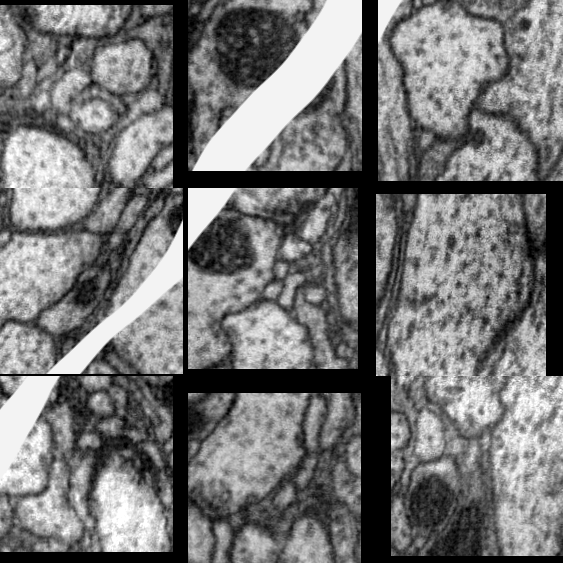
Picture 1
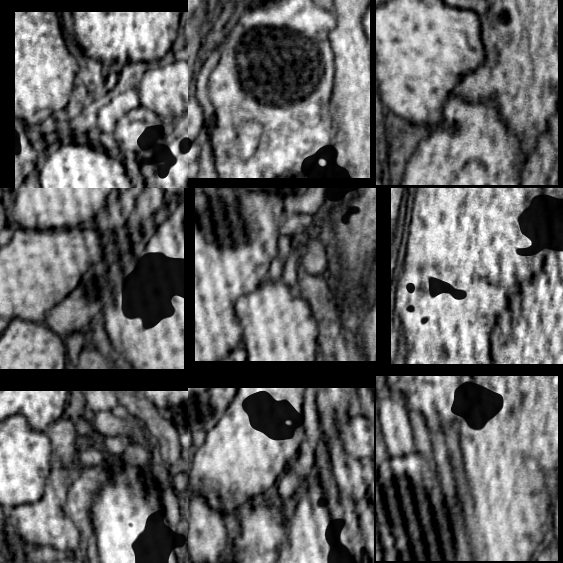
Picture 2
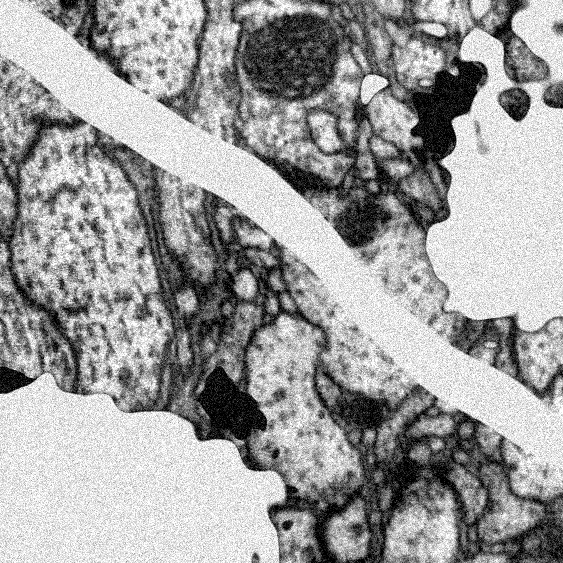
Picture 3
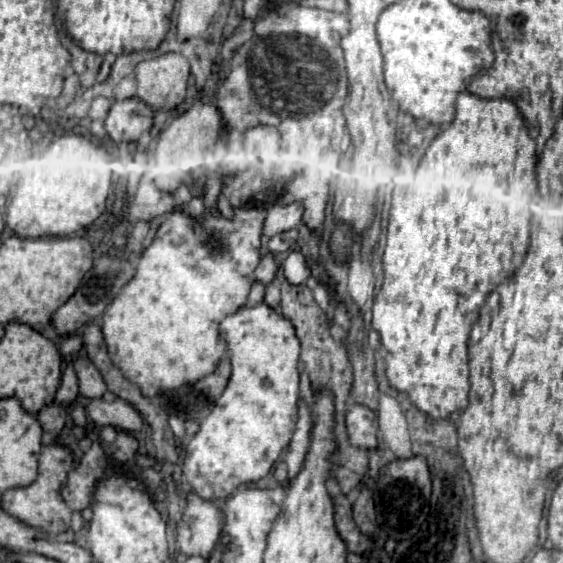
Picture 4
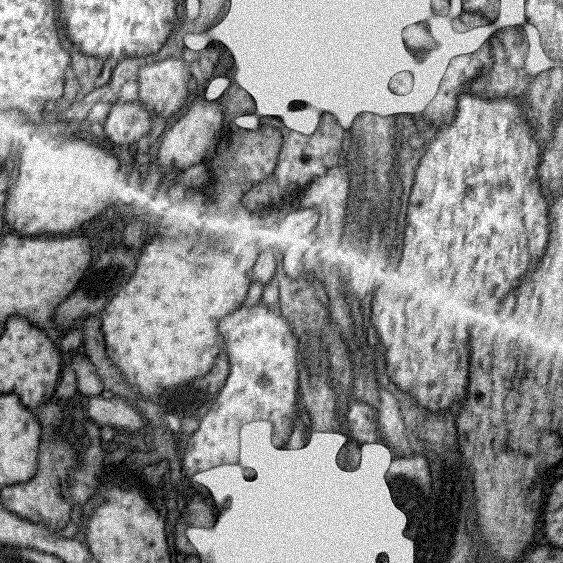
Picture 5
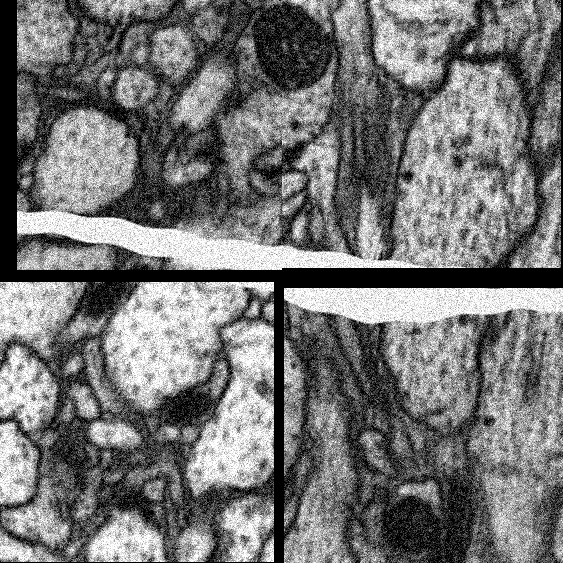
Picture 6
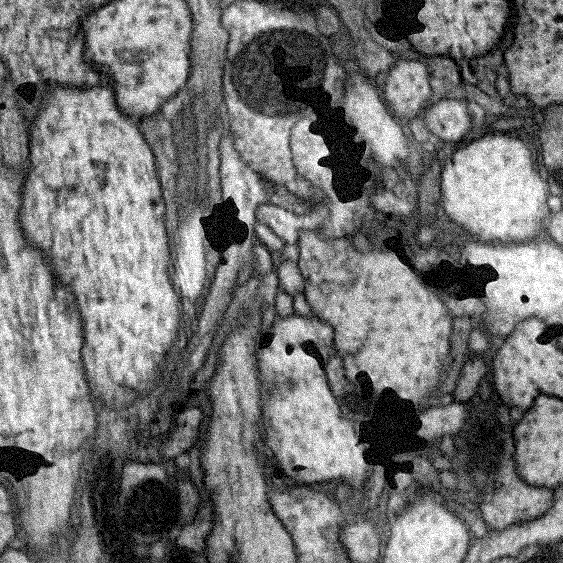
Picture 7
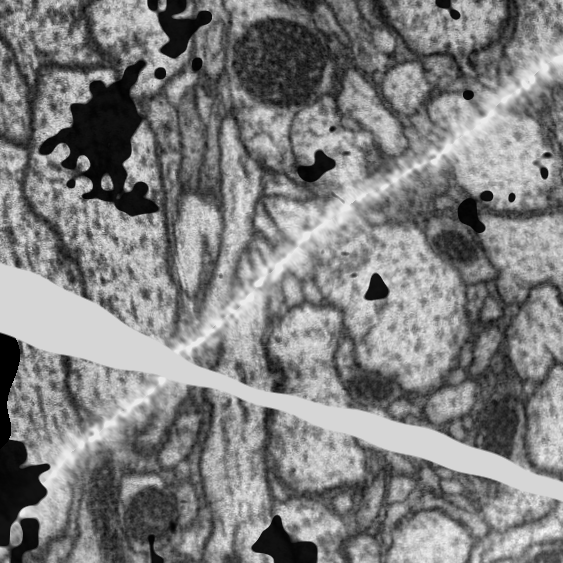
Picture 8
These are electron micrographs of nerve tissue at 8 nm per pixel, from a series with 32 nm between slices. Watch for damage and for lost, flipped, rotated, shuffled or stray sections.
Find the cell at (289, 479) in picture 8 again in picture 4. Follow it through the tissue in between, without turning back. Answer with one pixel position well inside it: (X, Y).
(253, 419)

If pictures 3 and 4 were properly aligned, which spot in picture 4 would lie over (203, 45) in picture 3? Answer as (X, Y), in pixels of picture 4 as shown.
(380, 63)

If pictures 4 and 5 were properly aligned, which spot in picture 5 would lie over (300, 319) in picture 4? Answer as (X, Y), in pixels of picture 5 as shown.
(299, 316)

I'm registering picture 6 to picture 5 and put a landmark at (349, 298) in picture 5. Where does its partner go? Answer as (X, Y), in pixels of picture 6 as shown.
(358, 329)

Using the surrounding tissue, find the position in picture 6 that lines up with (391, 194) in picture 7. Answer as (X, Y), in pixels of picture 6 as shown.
(189, 163)

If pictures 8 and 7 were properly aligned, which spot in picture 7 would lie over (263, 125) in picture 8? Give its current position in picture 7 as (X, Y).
(263, 135)

